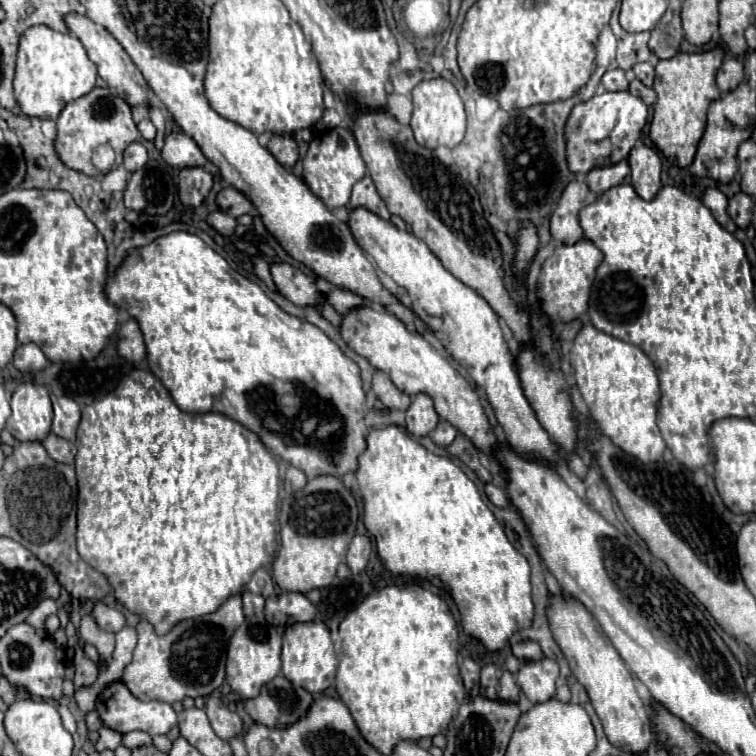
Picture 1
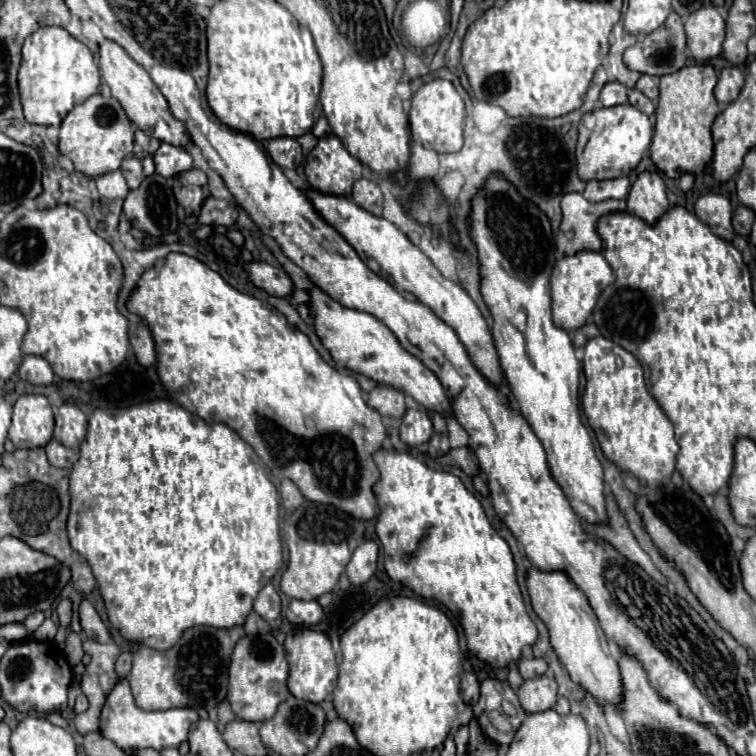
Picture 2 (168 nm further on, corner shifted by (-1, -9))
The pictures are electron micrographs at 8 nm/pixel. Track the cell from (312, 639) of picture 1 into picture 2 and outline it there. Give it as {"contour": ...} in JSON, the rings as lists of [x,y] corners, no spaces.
{"contour":[[[303,628],[287,634],[285,652],[289,662],[289,692],[299,700],[309,700],[313,704],[323,702],[337,684],[337,662],[329,638],[323,632]]]}

